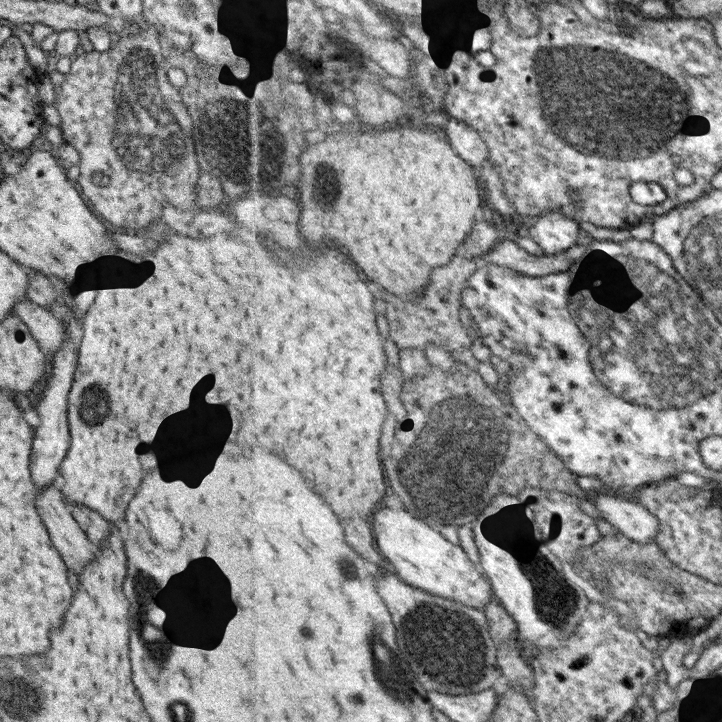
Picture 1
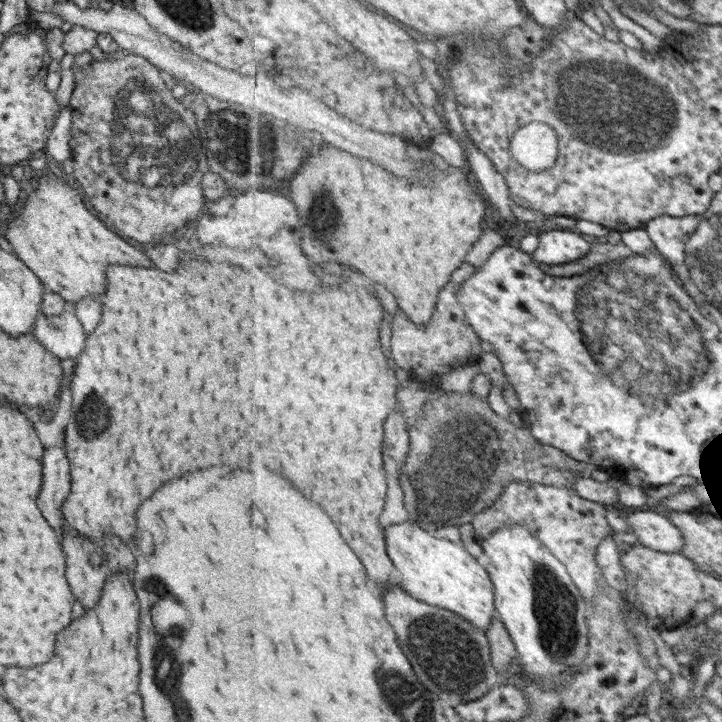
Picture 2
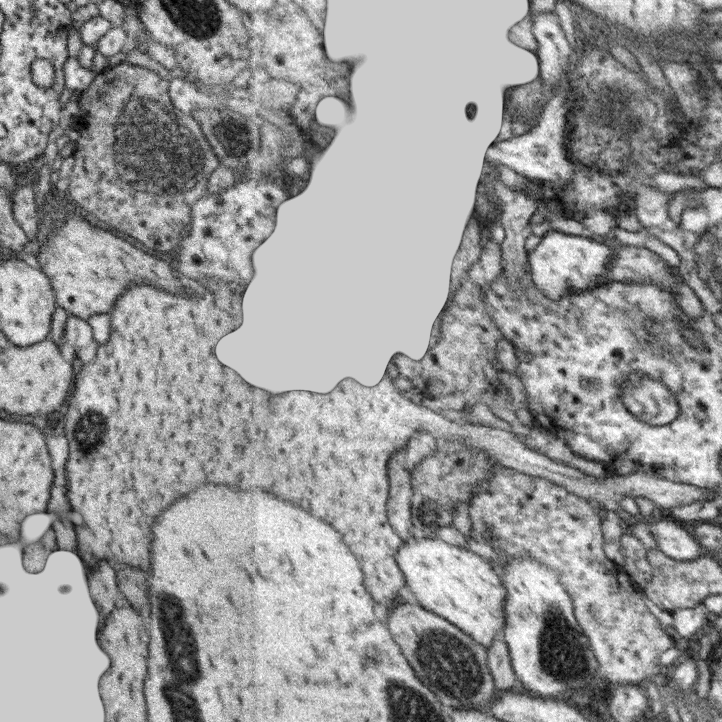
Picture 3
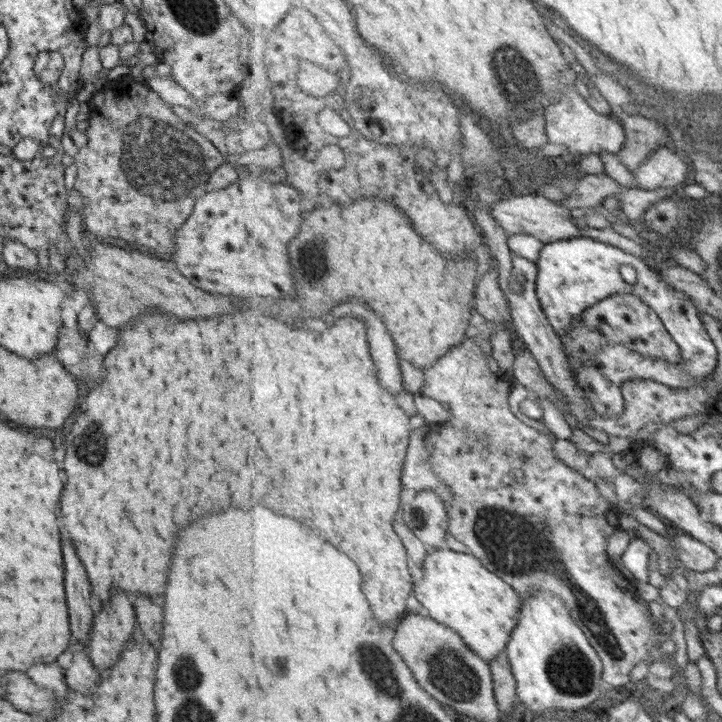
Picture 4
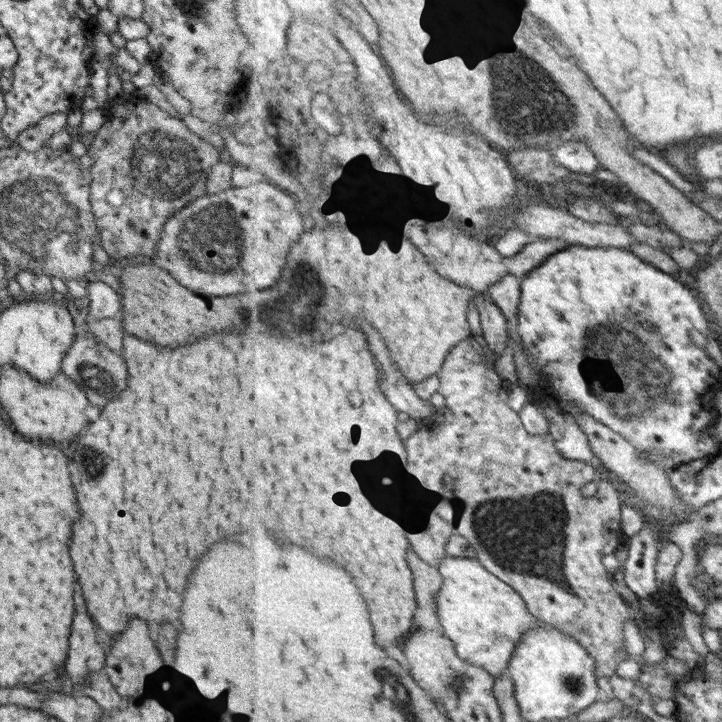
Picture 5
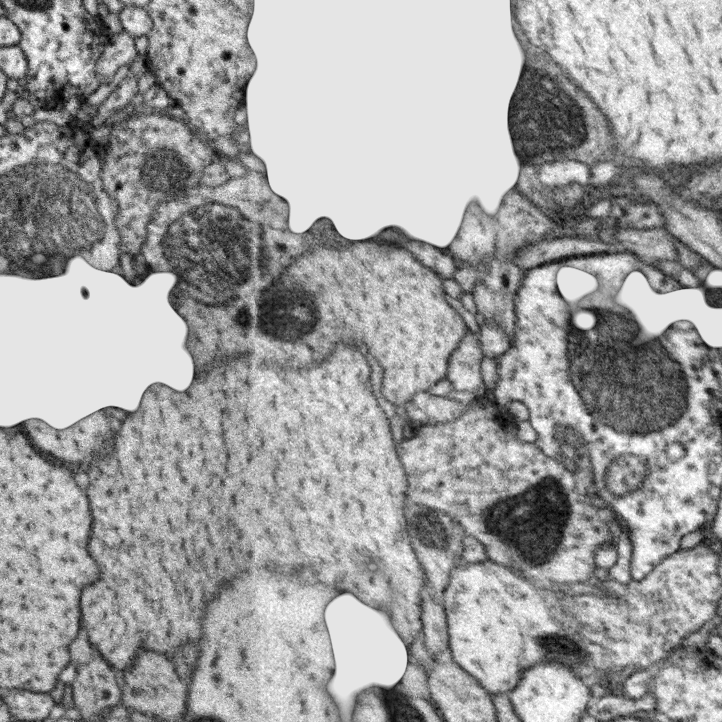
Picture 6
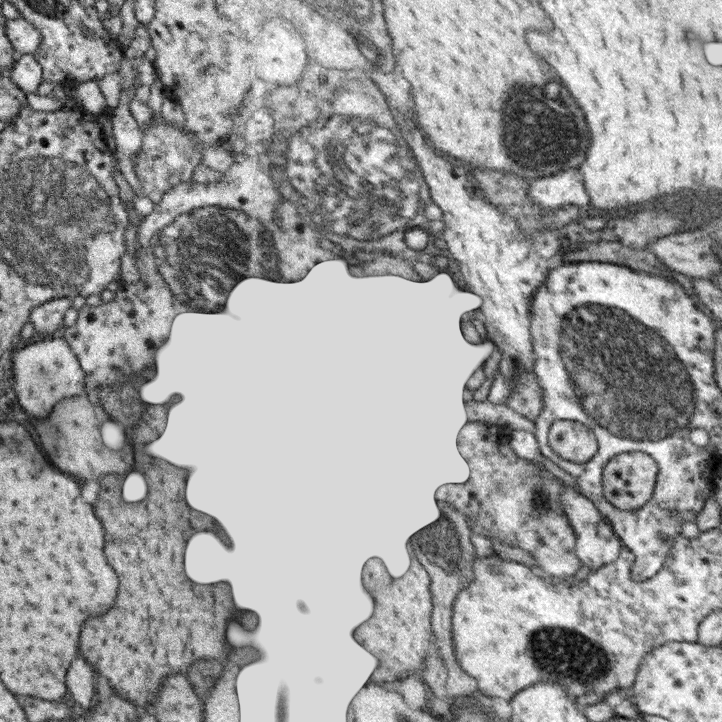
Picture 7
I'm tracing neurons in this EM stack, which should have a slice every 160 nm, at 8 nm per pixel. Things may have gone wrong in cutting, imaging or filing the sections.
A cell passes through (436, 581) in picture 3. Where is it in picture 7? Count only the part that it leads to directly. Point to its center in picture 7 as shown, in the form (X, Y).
(512, 630)

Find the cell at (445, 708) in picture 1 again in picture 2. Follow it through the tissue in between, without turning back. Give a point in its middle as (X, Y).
(506, 704)

